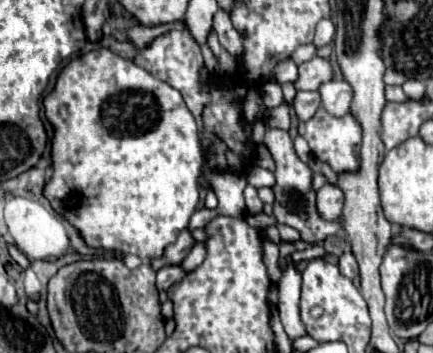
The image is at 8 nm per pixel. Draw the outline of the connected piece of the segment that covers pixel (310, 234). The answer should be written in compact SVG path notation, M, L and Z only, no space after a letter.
M269 128L265 132L265 146L269 148L269 152L273 154L273 160L277 164L275 168L275 202L273 202L273 212L275 212L275 220L279 224L287 224L295 230L301 232L301 238L305 242L323 242L327 236L337 234L343 228L341 220L335 222L327 222L325 218L321 218L317 206L315 206L315 198L317 198L317 190L313 188L313 170L309 168L307 162L299 160L295 148L293 148L293 140L289 136L289 132L279 130L279 128Z

